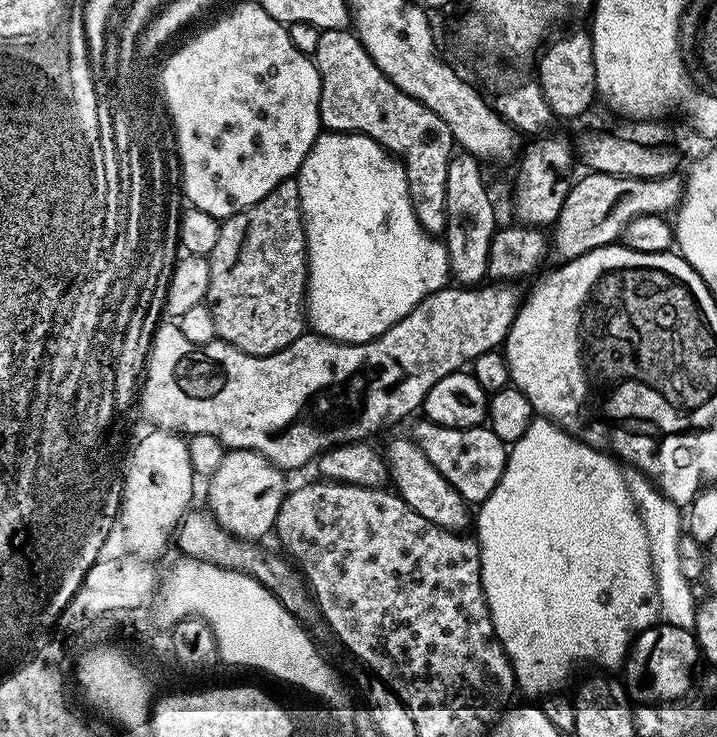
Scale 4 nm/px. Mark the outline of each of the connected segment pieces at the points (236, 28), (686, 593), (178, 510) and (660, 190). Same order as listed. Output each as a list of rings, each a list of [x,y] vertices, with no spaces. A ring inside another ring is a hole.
[[[258,2],[238,5],[229,16],[222,17],[217,24],[212,24],[205,32],[198,33],[189,44],[182,45],[165,62],[164,66],[162,65],[159,74],[163,76],[165,84],[167,84],[168,97],[172,101],[172,111],[176,112],[177,121],[175,124],[180,127],[176,140],[176,151],[179,152],[183,199],[191,207],[210,214],[218,221],[223,222],[228,217],[254,206],[262,198],[266,198],[266,194],[270,194],[270,190],[277,188],[282,181],[293,179],[299,173],[310,146],[314,146],[316,137],[322,131],[320,123],[322,82],[316,69],[316,61],[309,53],[298,50],[298,46],[294,46],[287,27],[278,23],[274,18],[270,18],[270,14],[266,14],[266,10]]]
[[[543,418],[533,419],[532,425],[526,430],[526,434],[522,434],[522,438],[518,438],[518,442],[511,445],[508,453],[508,461],[506,462],[506,470],[502,474],[502,478],[498,482],[498,486],[494,486],[494,490],[490,494],[490,498],[486,498],[483,504],[479,505],[478,511],[474,516],[475,539],[480,545],[480,577],[482,578],[482,586],[484,587],[484,597],[488,603],[488,609],[492,615],[492,624],[496,628],[496,636],[502,642],[504,653],[508,655],[508,660],[512,664],[512,672],[516,676],[516,683],[519,691],[525,692],[528,696],[537,696],[543,698],[549,694],[555,693],[559,684],[564,684],[572,676],[576,664],[593,664],[596,670],[612,670],[608,668],[619,669],[623,665],[631,647],[633,640],[645,632],[648,628],[652,628],[656,624],[673,624],[679,628],[691,629],[695,622],[697,601],[692,601],[693,585],[682,574],[682,570],[678,564],[678,542],[682,535],[682,512],[677,505],[666,499],[643,475],[637,474],[635,471],[626,470],[625,465],[621,463],[615,456],[609,456],[607,452],[600,452],[596,448],[591,448],[589,444],[584,444],[574,436],[569,436],[563,428],[559,428],[553,420]]]
[[[155,430],[151,435],[151,439],[144,439],[144,443],[139,443],[140,449],[136,450],[132,463],[132,476],[128,476],[128,500],[122,505],[122,509],[118,518],[119,525],[124,525],[124,544],[131,555],[138,557],[140,560],[156,562],[156,559],[163,554],[168,548],[168,543],[173,543],[174,533],[179,529],[186,513],[189,511],[188,503],[192,500],[192,480],[194,481],[194,473],[192,471],[192,455],[188,449],[188,440],[183,435],[177,434],[171,430]]]
[[[588,172],[572,185],[556,223],[550,228],[550,256],[556,262],[573,260],[595,248],[605,248],[623,237],[626,226],[639,216],[669,214],[680,204],[686,184],[679,175],[662,178],[626,178],[601,172]]]

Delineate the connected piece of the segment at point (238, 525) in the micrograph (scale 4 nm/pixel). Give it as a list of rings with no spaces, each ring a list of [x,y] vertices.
[[[234,448],[225,451],[222,466],[218,466],[218,470],[214,470],[214,474],[207,481],[207,507],[212,517],[231,536],[236,536],[239,540],[263,541],[263,536],[267,532],[271,533],[276,526],[276,519],[286,495],[284,476],[285,473],[272,461],[254,450]]]

